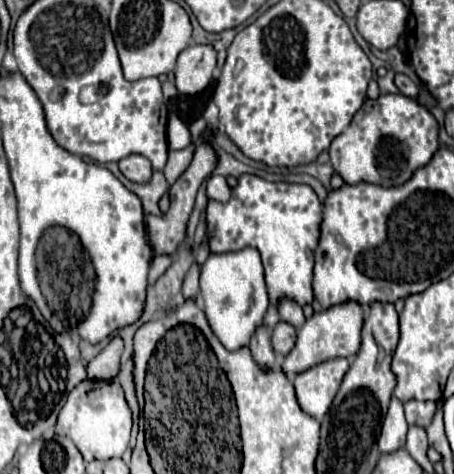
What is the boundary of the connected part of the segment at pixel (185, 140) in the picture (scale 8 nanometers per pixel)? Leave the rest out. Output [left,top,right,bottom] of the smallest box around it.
[168,113,192,149]

